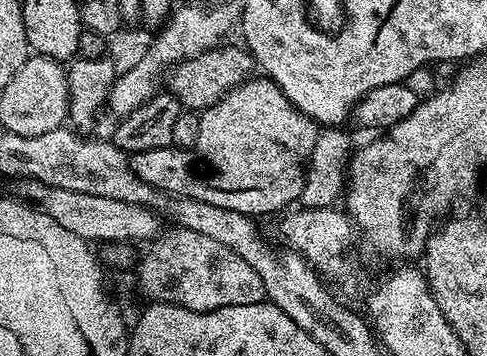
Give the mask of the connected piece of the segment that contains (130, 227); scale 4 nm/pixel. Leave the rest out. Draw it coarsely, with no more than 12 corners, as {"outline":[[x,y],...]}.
{"outline":[[26,179],[20,192],[81,239],[142,245],[160,216]]}

